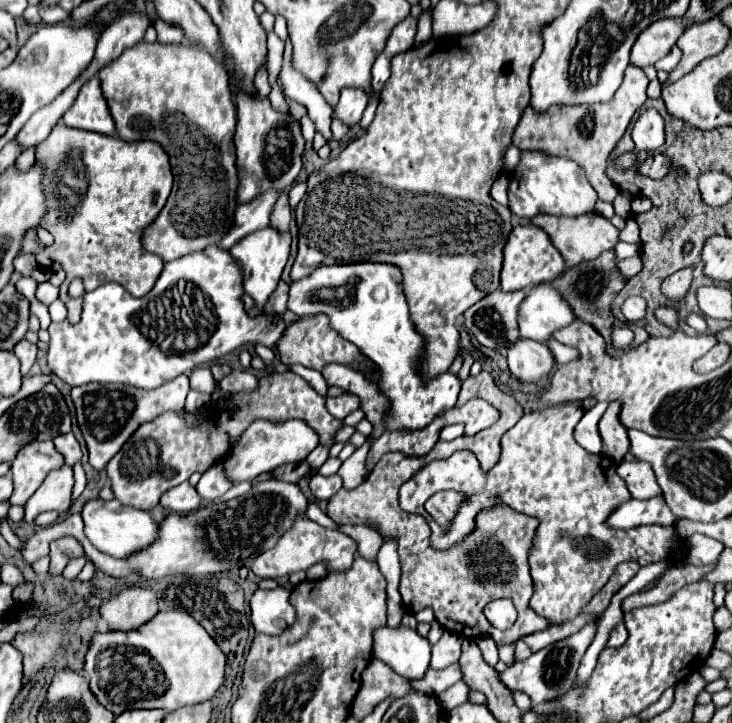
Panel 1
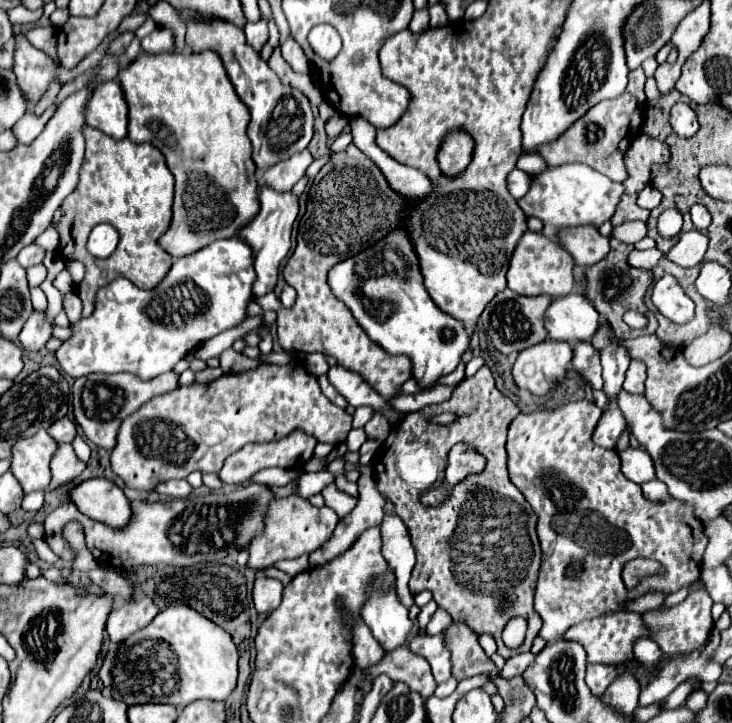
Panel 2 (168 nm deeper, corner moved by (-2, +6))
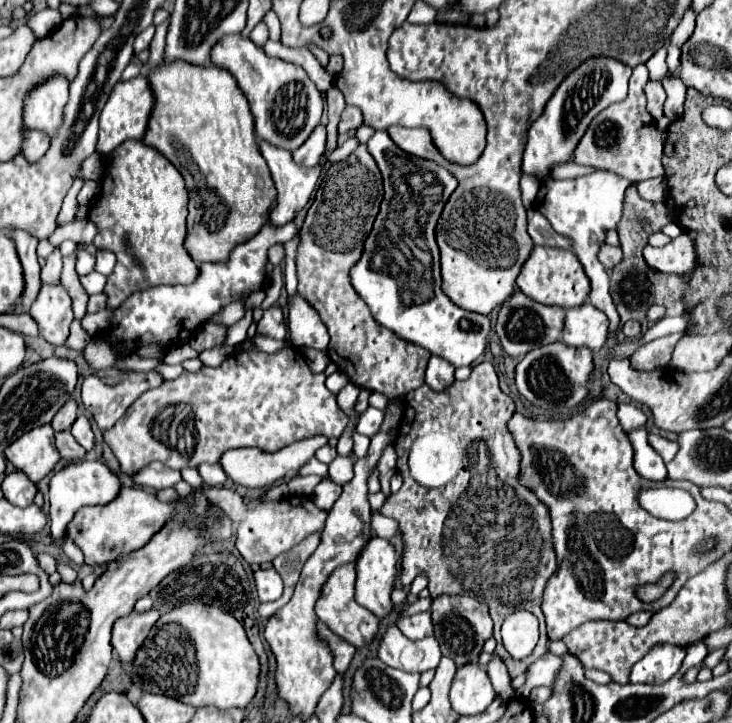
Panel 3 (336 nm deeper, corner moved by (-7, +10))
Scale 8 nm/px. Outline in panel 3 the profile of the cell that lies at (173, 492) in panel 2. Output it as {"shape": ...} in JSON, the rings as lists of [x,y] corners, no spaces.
{"shape":[[[157,461],[147,465],[143,473],[137,473],[135,477],[137,485],[149,487],[149,489],[165,489],[165,487],[175,487],[179,481],[183,481],[181,473],[175,469],[167,469],[165,465],[159,465]]]}

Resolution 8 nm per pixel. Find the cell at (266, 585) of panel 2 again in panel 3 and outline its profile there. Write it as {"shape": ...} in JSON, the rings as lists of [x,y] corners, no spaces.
{"shape":[[[275,569],[255,571],[255,585],[259,593],[259,601],[277,601],[283,593],[283,581]]]}

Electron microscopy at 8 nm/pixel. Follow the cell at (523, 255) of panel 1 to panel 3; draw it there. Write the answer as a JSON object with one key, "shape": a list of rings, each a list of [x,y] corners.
{"shape":[[[535,245],[529,259],[521,267],[517,285],[527,297],[545,305],[559,305],[565,309],[583,305],[589,293],[589,281],[587,275],[583,273],[583,267],[579,265],[579,259],[569,249],[559,249],[559,247]]]}

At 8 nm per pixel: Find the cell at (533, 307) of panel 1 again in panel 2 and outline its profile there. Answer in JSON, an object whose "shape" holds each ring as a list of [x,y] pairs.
{"shape":[[[570,293],[554,299],[546,311],[546,331],[554,341],[590,341],[600,325],[600,315],[586,297]]]}

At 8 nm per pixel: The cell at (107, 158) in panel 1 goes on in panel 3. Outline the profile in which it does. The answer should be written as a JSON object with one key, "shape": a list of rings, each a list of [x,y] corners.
{"shape":[[[125,141],[119,145],[103,163],[103,179],[101,179],[101,195],[89,209],[89,221],[95,223],[97,235],[93,245],[97,249],[111,249],[117,255],[117,263],[113,273],[107,277],[105,295],[107,295],[107,309],[119,307],[125,297],[135,291],[129,289],[129,273],[139,269],[139,273],[147,279],[149,285],[185,285],[195,279],[197,265],[187,257],[183,249],[185,237],[185,219],[187,219],[187,189],[181,173],[167,161],[161,153],[151,149],[141,141]]]}

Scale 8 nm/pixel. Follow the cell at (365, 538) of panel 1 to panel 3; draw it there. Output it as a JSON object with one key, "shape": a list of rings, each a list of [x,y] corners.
{"shape":[[[337,455],[331,463],[329,463],[329,477],[333,483],[337,485],[345,485],[353,479],[353,461],[351,457],[341,457]]]}

